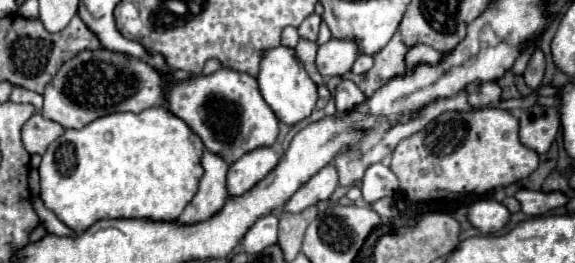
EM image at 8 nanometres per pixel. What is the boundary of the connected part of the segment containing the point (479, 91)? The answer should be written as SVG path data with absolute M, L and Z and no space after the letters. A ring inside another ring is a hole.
M484 82L468 90L468 102L474 108L482 106L496 106L500 102L500 86L496 82Z

